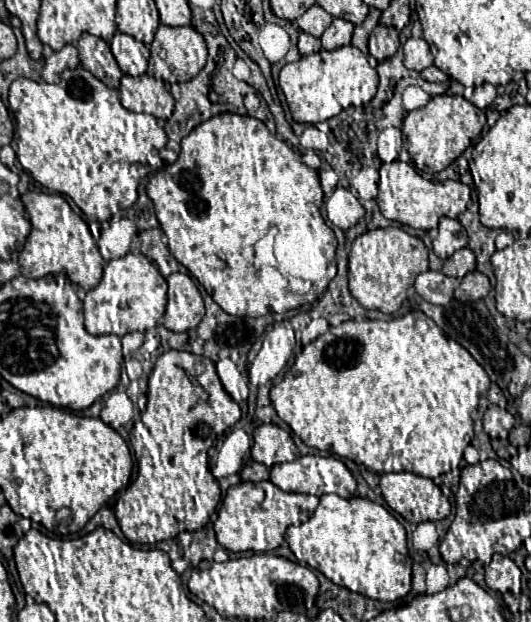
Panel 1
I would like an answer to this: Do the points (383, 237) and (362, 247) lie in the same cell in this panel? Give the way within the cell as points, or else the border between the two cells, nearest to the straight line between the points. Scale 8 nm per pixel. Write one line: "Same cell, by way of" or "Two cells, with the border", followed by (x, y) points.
Same cell, by way of (371, 240)

